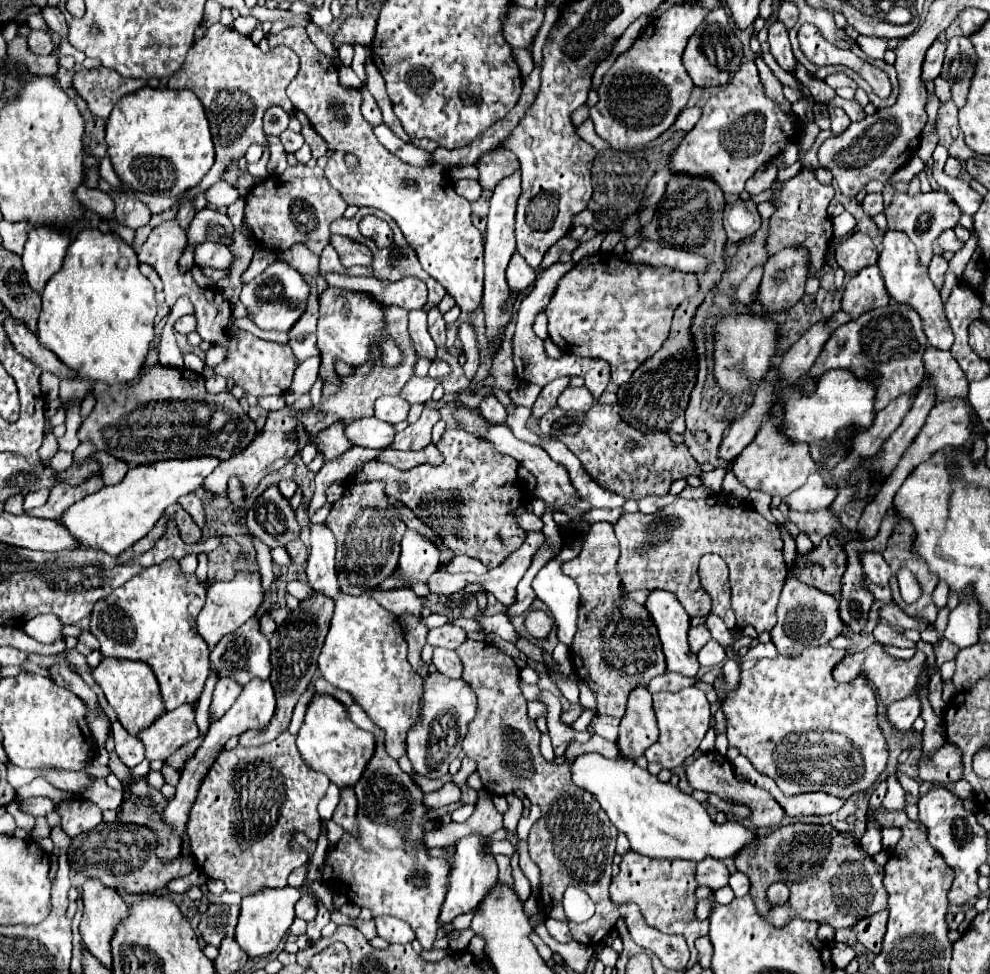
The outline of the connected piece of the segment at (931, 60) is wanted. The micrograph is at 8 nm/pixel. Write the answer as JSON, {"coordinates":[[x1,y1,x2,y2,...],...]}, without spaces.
{"coordinates":[[934,41,932,47,926,53,924,65,922,65,922,81,932,81,940,75,942,71,942,61,944,61,944,51,946,51,946,43]]}

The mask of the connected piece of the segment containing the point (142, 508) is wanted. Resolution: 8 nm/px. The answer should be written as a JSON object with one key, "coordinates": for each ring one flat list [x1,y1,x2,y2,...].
{"coordinates":[[200,457,200,459,174,459,160,461,156,465,132,467,124,481,114,487,104,487,98,493,84,497,62,513,56,521,68,529,78,549,96,549,108,555,120,555,124,549,132,547,142,539,158,521,168,505,174,505,178,497,192,493,202,481,218,467,220,459]]}

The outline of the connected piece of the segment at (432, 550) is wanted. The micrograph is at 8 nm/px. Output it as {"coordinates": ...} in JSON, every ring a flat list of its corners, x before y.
{"coordinates":[[406,531,402,539,402,553,400,553,400,565,394,573,394,577,404,577,412,581,412,591,420,597,428,595,428,577,438,569,440,565,440,547,434,539,418,533,418,531]]}

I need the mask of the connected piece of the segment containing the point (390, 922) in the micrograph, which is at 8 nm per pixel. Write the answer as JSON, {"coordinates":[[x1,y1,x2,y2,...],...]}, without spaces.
{"coordinates":[[376,917,374,923,378,927,378,935,386,939,388,943,412,943,414,941,412,927,406,921,400,921,394,917]]}

